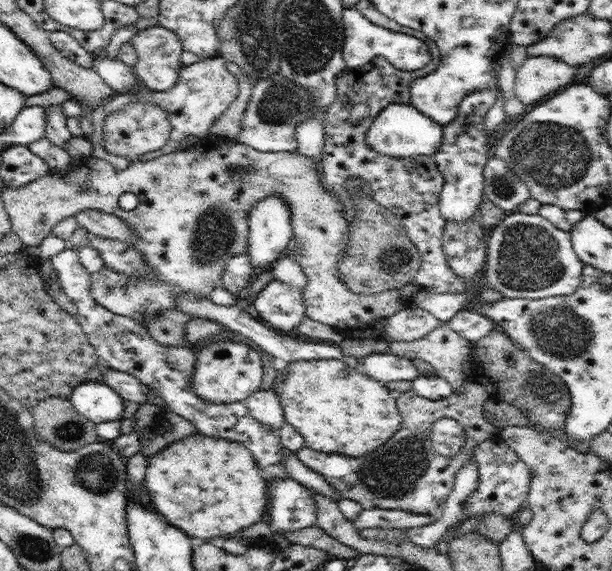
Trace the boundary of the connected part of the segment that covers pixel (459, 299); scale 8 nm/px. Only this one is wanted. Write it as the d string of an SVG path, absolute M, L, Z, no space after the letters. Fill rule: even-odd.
M420 289L414 297L413 305L429 311L444 322L452 319L458 311L462 310L465 307L464 303L468 303L468 300L469 297L465 291L457 294L444 292L429 294L426 290Z

